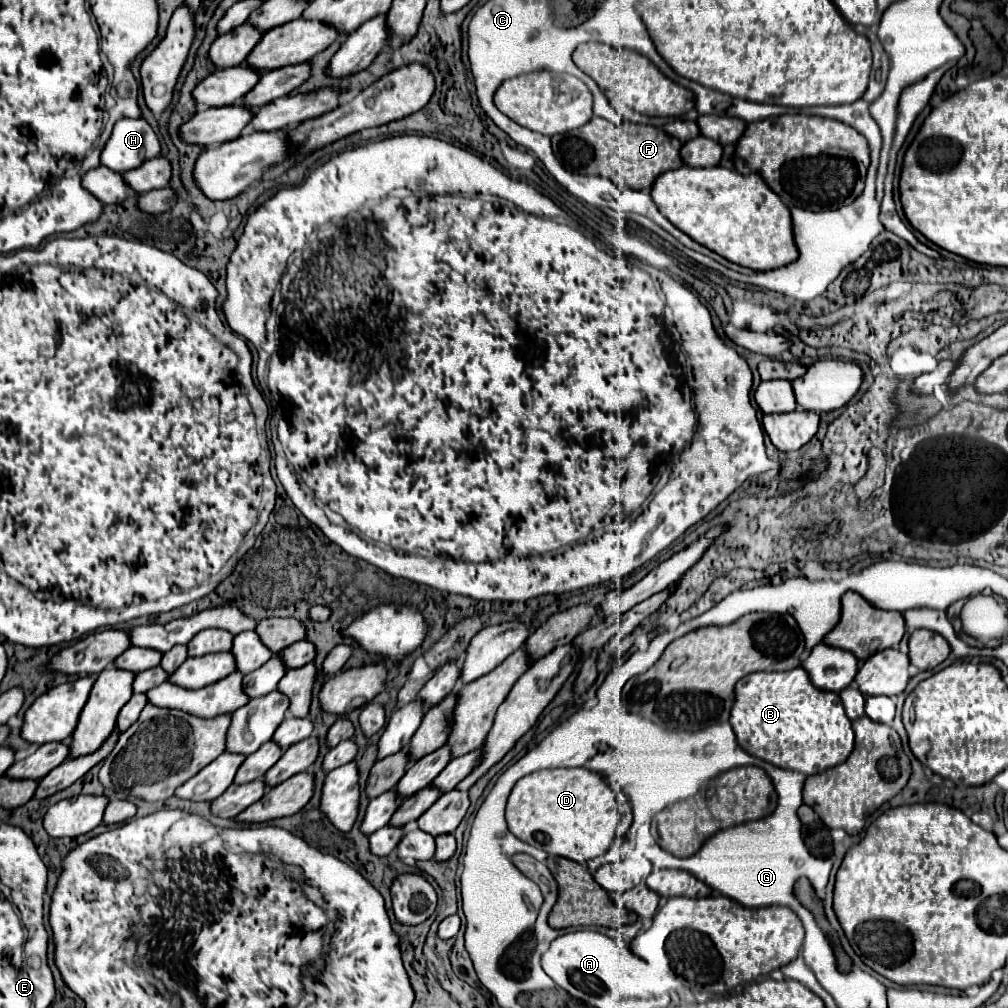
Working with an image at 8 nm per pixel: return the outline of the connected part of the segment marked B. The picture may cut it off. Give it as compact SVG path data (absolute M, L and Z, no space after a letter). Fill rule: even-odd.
M799 666L789 672L757 672L735 686L731 726L737 742L751 756L807 776L843 764L853 750L853 728L837 692L815 688Z

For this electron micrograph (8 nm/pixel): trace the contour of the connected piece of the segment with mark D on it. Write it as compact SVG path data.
M548 768L521 778L513 786L507 802L507 824L519 840L541 848L553 856L571 858L579 864L585 864L587 860L605 854L611 848L613 838L617 836L617 828L628 830L619 813L615 792L599 774L585 768Z

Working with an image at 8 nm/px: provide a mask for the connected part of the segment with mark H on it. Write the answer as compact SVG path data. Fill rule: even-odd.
M123 118L115 124L113 134L101 152L101 164L115 172L127 172L139 168L145 160L159 156L159 152L159 136L147 120Z

